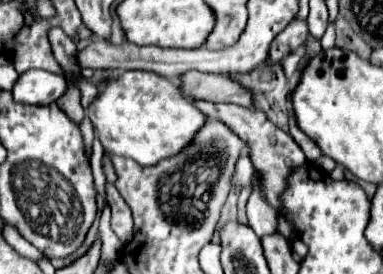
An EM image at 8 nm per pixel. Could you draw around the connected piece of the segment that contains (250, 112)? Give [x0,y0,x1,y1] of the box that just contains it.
[197,100,305,238]

